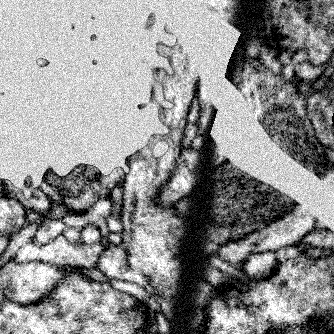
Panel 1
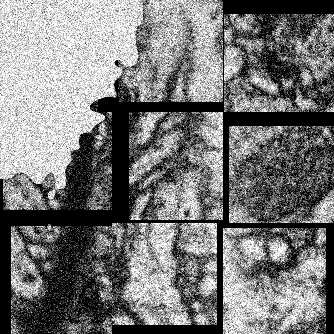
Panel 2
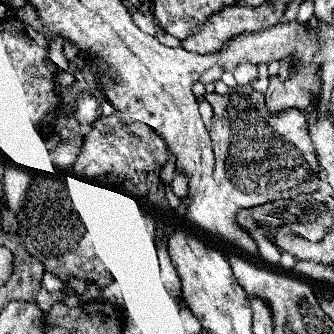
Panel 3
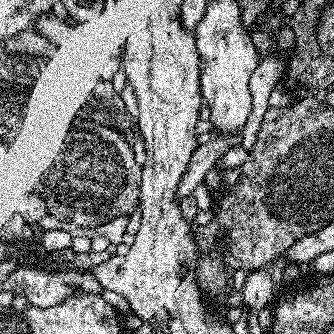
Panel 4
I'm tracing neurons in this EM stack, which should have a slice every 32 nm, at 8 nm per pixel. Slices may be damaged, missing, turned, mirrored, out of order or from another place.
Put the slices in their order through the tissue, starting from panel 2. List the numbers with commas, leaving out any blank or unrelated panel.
2, 1, 4, 3

